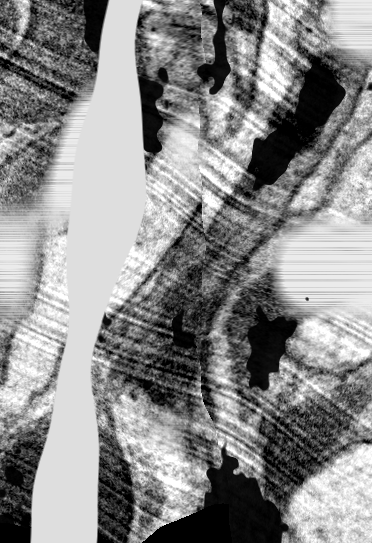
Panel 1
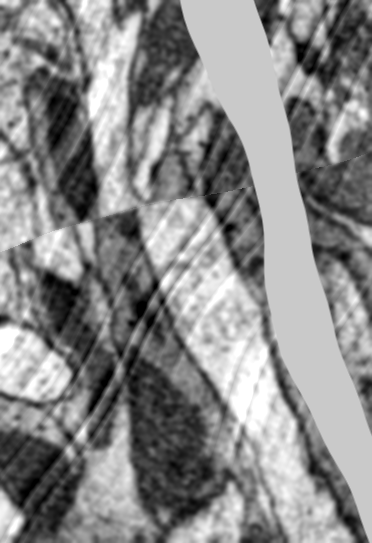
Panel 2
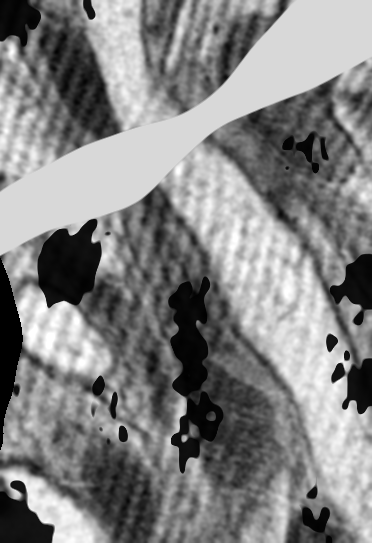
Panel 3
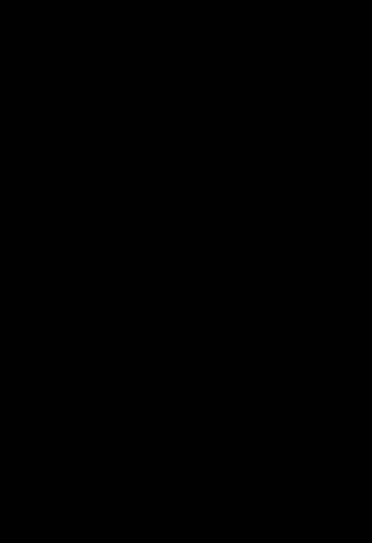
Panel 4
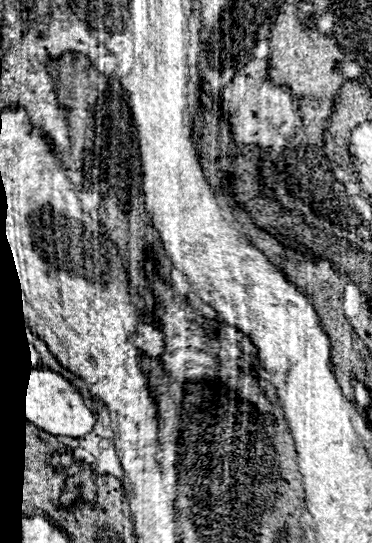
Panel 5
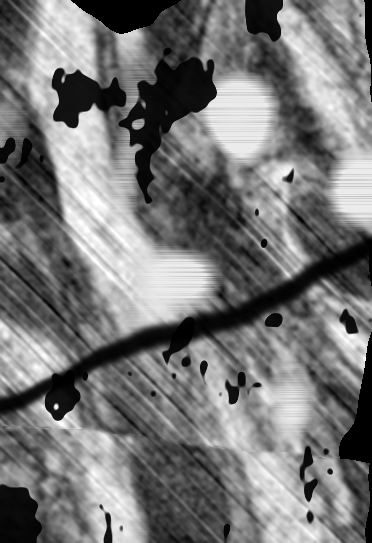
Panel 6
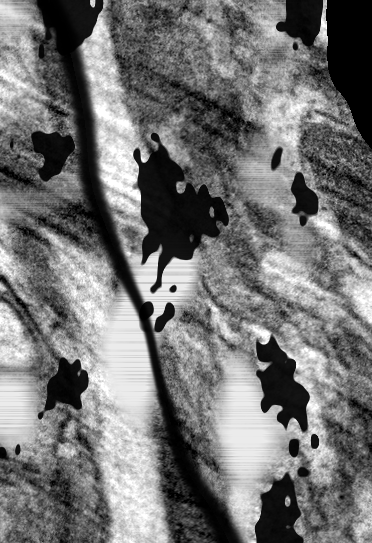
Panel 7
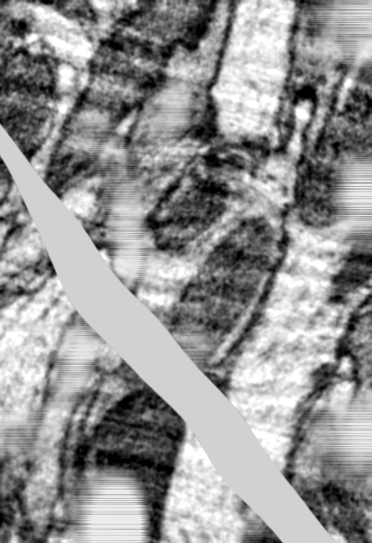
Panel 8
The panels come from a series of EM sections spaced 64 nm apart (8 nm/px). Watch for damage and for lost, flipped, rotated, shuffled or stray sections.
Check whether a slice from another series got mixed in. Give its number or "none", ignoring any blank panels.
none

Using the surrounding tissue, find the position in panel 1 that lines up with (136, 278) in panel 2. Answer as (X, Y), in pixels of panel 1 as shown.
(229, 226)

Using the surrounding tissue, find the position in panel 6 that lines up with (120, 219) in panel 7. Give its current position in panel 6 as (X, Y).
(122, 299)

